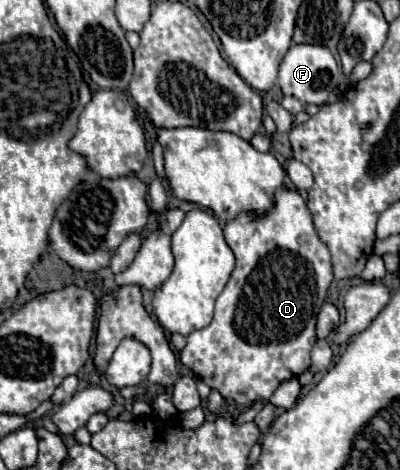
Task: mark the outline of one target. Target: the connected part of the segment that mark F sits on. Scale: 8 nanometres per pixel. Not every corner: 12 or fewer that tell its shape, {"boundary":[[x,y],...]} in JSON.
{"boundary":[[294,44],[278,84],[302,104],[326,104],[340,70],[326,46]]}

